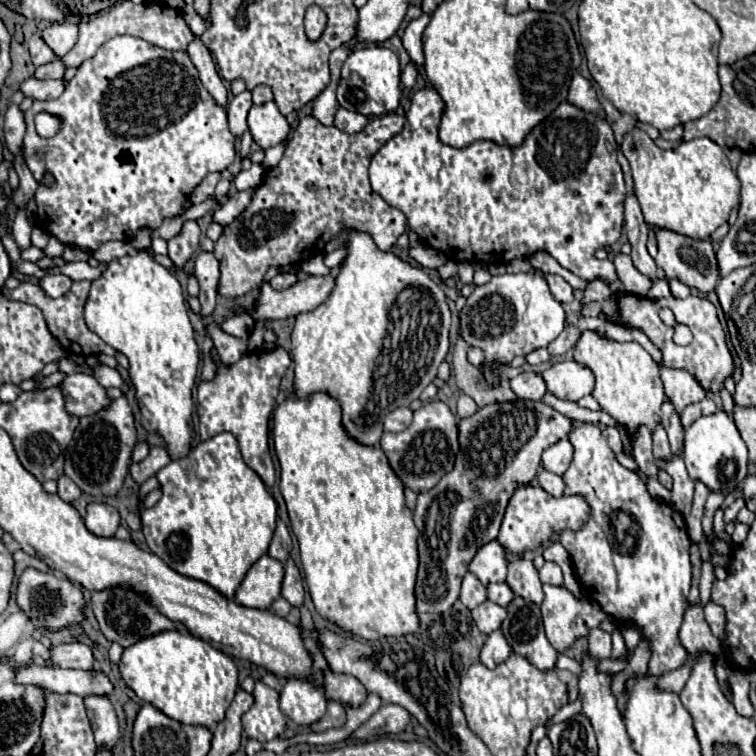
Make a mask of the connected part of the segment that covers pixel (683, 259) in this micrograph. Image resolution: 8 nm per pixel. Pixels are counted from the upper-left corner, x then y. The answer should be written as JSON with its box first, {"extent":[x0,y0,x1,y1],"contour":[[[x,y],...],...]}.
{"extent":[652,228,718,292],"contour":[[[652,228],[658,244],[658,254],[656,254],[656,264],[666,272],[666,278],[676,278],[684,282],[690,288],[698,288],[700,292],[710,292],[716,288],[718,282],[718,264],[716,264],[716,254],[712,248],[712,242],[706,240],[694,240],[682,234],[676,234],[672,230],[664,228]]]}

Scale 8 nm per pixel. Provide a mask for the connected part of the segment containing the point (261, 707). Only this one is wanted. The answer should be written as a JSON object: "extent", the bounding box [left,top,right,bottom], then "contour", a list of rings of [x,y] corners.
{"extent":[242,680,286,742],"contour":[[[262,680],[254,686],[254,704],[242,716],[242,726],[248,738],[268,742],[278,738],[286,728],[286,716],[278,708],[278,692],[268,688]]]}

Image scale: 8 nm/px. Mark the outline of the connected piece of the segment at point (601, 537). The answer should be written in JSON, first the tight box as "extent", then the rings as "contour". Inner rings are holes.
{"extent":[558,424,692,676],"contour":[[[578,424],[570,432],[570,442],[574,444],[574,458],[570,468],[564,474],[564,482],[566,482],[564,492],[582,494],[588,500],[592,514],[582,530],[578,532],[566,530],[558,534],[558,538],[574,562],[574,570],[582,584],[584,596],[600,604],[608,616],[616,618],[616,622],[634,626],[640,632],[642,640],[648,644],[652,654],[648,660],[648,674],[660,676],[672,672],[684,666],[688,658],[688,652],[678,638],[684,610],[688,606],[686,598],[692,580],[692,566],[688,554],[690,538],[688,538],[686,522],[676,510],[672,510],[672,506],[654,500],[648,494],[646,484],[632,470],[624,468],[616,460],[606,438],[602,436],[602,430],[596,424]]]}

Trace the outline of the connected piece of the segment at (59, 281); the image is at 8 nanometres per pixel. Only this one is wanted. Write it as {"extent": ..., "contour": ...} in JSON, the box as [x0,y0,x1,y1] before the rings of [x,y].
{"extent":[38,274,72,298],"contour":[[[48,274],[48,276],[44,276],[44,278],[38,282],[38,286],[44,290],[46,296],[50,296],[50,298],[60,298],[60,296],[64,296],[64,294],[70,290],[72,280],[70,280],[68,276],[64,276],[64,274]]]}

